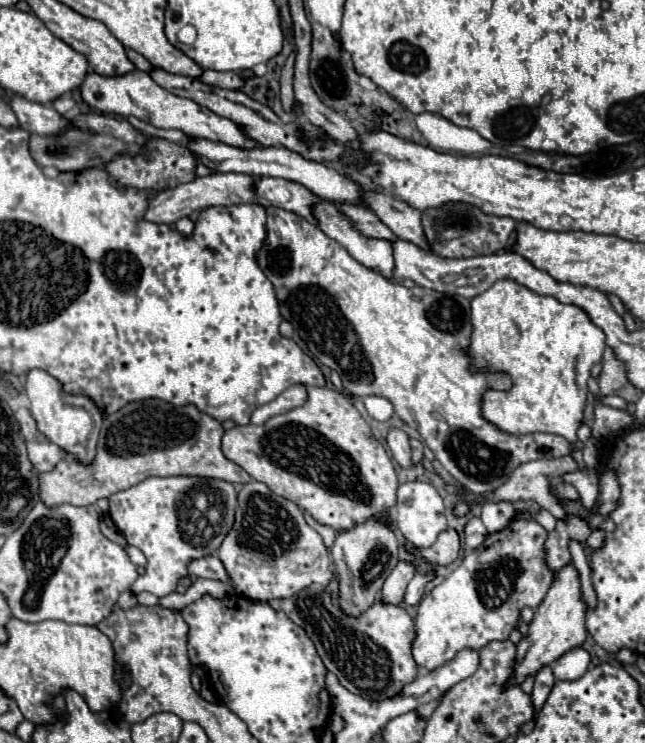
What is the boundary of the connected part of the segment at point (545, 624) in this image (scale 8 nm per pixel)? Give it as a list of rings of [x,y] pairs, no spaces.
[[[573,564],[565,566],[557,572],[547,596],[535,610],[527,636],[523,636],[521,642],[517,644],[517,656],[515,656],[515,666],[511,674],[513,678],[507,682],[507,686],[521,686],[527,676],[535,676],[541,668],[545,668],[547,664],[553,664],[565,652],[579,648],[587,638],[585,612],[587,612],[587,606],[581,598],[581,584],[579,584],[577,570]]]

